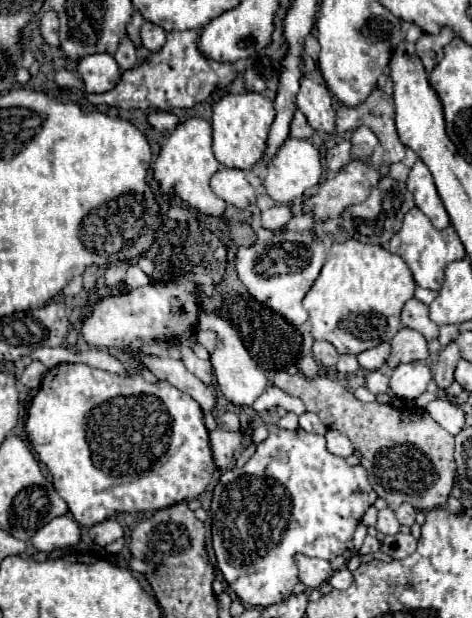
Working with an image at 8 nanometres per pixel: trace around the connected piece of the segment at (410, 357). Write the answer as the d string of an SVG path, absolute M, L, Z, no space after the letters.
M403 327L393 339L391 339L391 355L387 359L387 365L395 369L401 363L411 363L411 361L425 361L429 357L427 341L419 331Z

